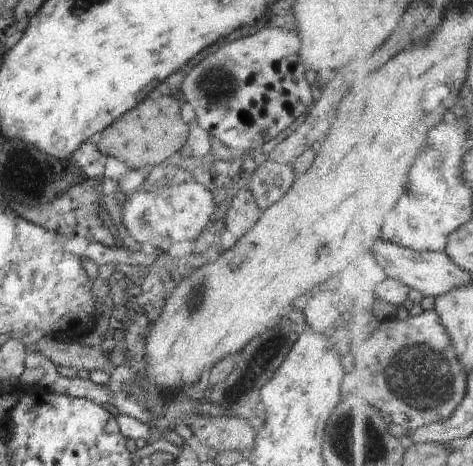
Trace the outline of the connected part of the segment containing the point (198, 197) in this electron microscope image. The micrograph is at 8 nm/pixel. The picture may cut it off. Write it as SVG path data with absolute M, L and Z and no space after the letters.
M184 182L164 187L143 186L127 198L120 220L136 242L149 242L156 249L165 252L175 242L196 241L202 230L210 225L215 207L216 202L211 192L200 183Z

